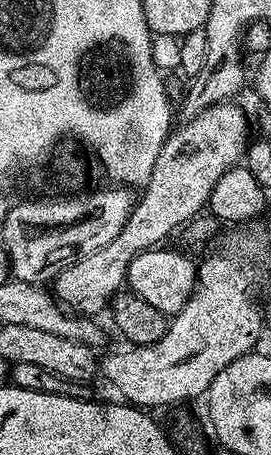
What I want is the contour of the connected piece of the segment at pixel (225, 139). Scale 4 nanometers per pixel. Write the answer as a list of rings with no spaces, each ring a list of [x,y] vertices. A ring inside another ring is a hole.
[[[234,101],[217,103],[195,119],[185,120],[183,127],[175,126],[171,130],[156,157],[156,165],[152,165],[152,173],[144,180],[142,195],[140,191],[124,229],[104,249],[77,259],[53,280],[53,294],[63,307],[79,315],[98,317],[123,290],[130,262],[140,253],[165,244],[177,227],[185,228],[201,212],[198,210],[209,204],[212,185],[230,167],[239,166],[248,146],[246,115],[236,104]]]

